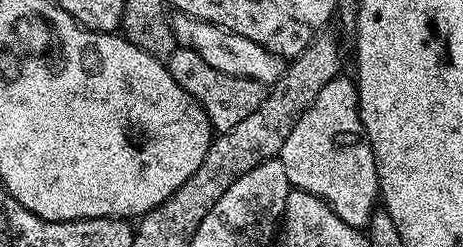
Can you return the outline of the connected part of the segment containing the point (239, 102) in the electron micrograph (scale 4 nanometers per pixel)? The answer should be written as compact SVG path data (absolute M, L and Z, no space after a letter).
M179 46L170 55L168 67L177 84L189 96L196 98L196 102L200 102L200 106L208 114L211 129L218 134L239 125L248 114L252 114L264 102L267 96L267 89L260 82L252 78L236 78L232 74L224 74L224 70L215 70L191 48Z

